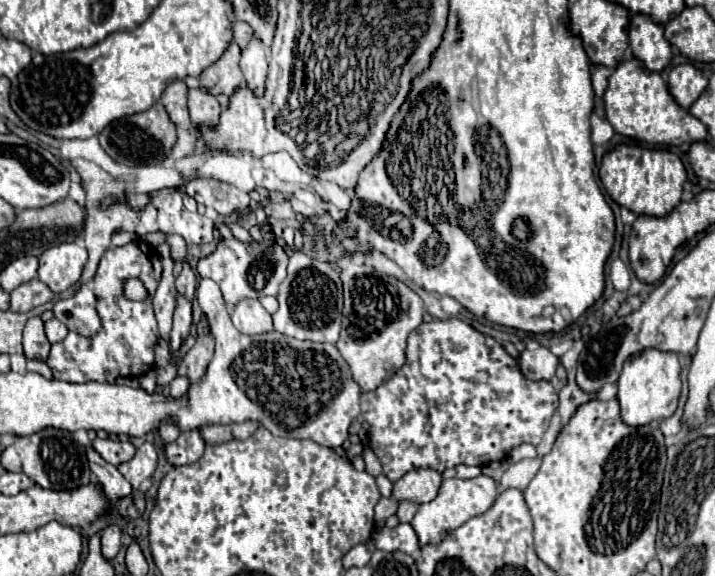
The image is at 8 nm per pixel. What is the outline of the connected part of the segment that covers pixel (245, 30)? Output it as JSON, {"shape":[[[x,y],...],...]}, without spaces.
{"shape":[[[234,21],[232,23],[232,31],[234,31],[234,41],[240,47],[246,47],[248,41],[250,41],[250,37],[252,37],[252,33],[254,33],[252,27],[248,23],[244,23],[244,21]]]}

